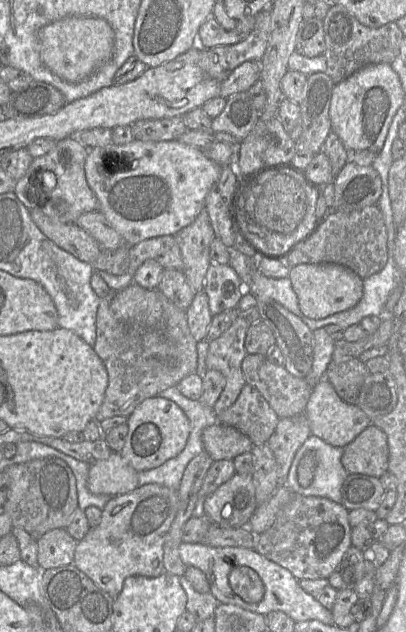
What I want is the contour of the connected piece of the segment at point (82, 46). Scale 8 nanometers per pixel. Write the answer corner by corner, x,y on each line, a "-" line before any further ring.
69,16
44,26
39,32
40,58
55,75
70,83
89,77
112,55
114,32
107,21
89,16

